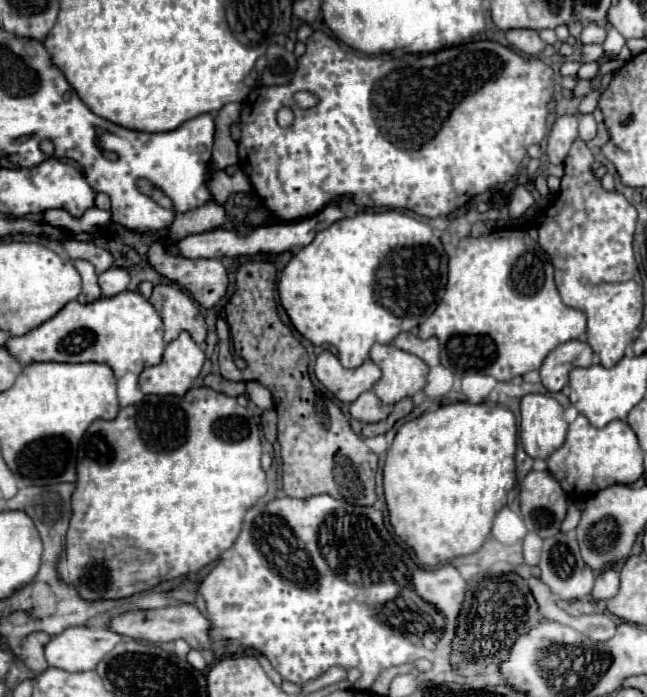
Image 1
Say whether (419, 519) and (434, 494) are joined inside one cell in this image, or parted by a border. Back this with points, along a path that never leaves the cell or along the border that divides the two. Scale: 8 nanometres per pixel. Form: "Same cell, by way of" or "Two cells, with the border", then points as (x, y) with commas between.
Same cell, by way of (415, 513)

